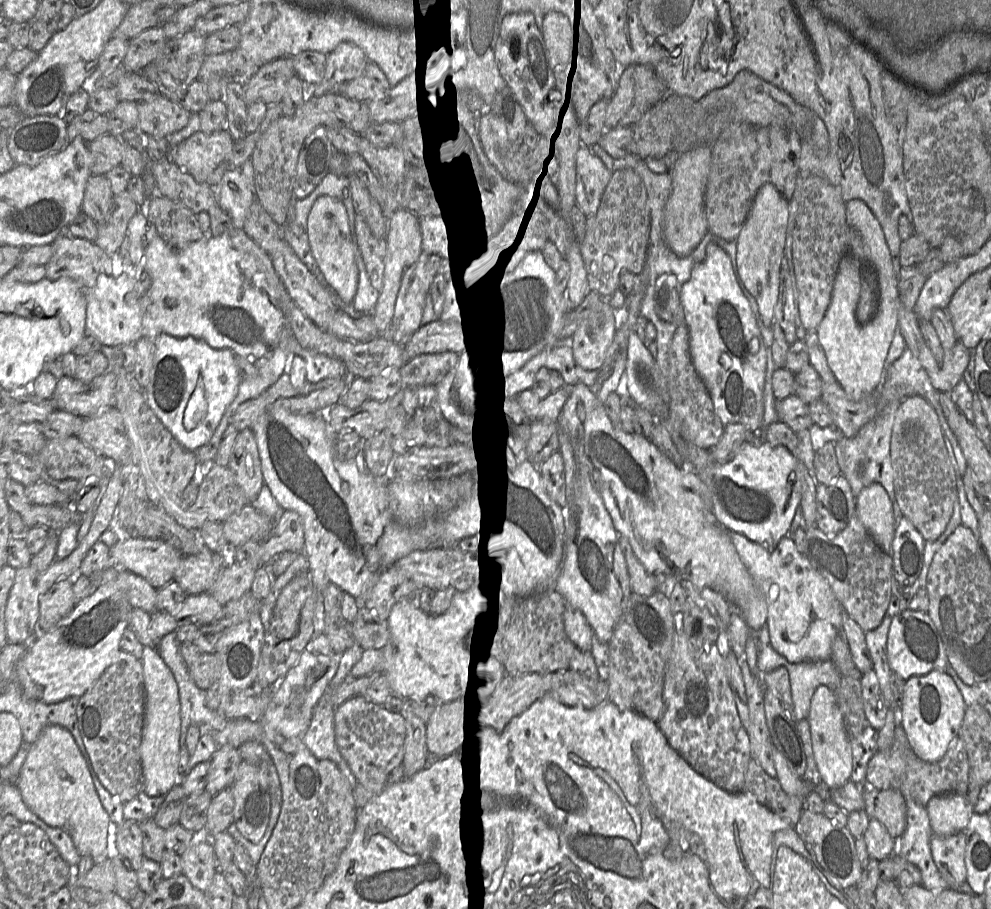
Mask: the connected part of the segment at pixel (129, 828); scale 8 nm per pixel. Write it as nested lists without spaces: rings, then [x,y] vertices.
[[[123,820],[117,825],[116,850],[132,870],[139,870],[144,858],[139,823],[133,820]]]

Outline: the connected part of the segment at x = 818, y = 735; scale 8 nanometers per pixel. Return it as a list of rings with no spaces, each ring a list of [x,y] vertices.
[[[820,685],[815,690],[808,716],[814,757],[821,782],[827,788],[838,788],[850,781],[852,772],[852,749],[844,718],[835,693],[827,686]]]

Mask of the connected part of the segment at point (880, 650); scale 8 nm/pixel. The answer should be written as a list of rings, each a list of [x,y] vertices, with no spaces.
[[[892,576],[890,581],[890,601],[885,615],[875,629],[865,632],[866,646],[870,654],[880,691],[884,697],[887,710],[893,709],[893,696],[890,689],[890,678],[893,671],[890,668],[886,655],[886,643],[890,624],[893,617],[900,612],[899,604],[901,593],[899,593],[898,584]]]

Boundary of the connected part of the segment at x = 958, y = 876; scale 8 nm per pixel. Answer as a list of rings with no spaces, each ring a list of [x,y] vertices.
[[[964,831],[940,836],[934,834],[930,840],[931,854],[942,876],[951,887],[966,883],[965,866],[966,835]]]

